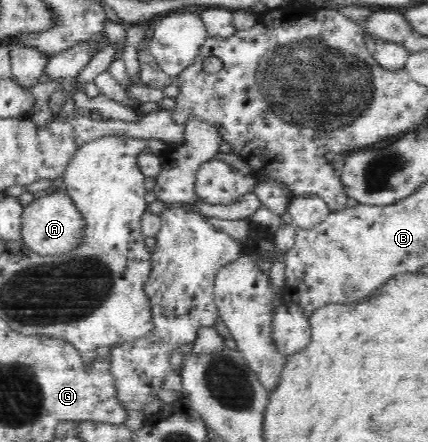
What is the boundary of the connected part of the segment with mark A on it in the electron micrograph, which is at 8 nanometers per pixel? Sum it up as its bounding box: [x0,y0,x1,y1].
[20,190,82,255]

